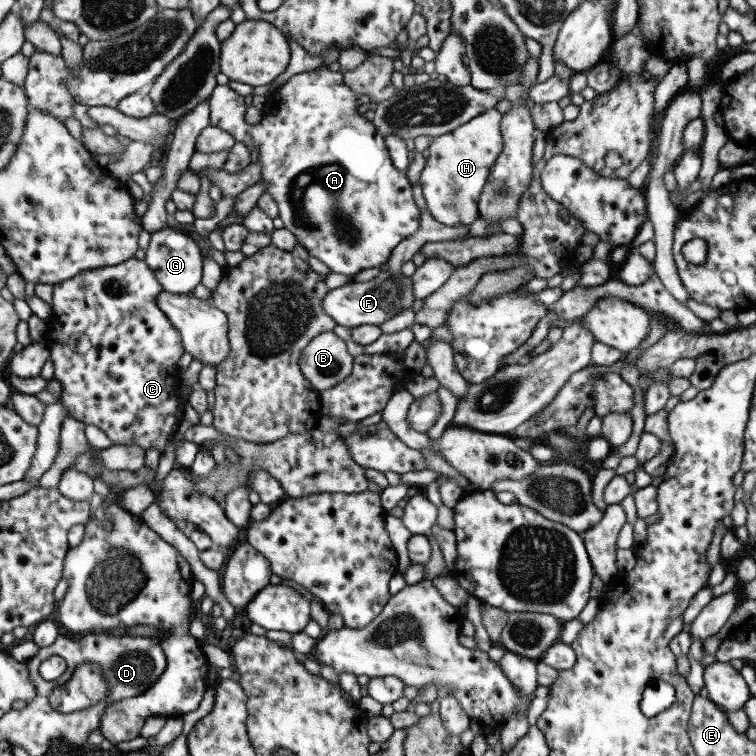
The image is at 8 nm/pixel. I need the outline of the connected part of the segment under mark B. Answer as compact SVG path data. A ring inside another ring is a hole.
M333 331L322 332L302 348L298 358L301 374L318 391L330 389L349 376L354 358Z

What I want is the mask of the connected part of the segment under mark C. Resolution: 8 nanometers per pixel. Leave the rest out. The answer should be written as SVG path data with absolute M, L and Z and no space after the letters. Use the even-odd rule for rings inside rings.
M135 257L128 258L113 266L101 266L99 268L93 268L93 270L83 270L83 272L75 274L74 277L67 278L67 280L59 282L59 284L52 285L51 314L44 320L45 334L43 334L43 340L47 344L49 351L48 359L51 360L53 365L52 376L61 385L58 395L60 397L60 403L67 411L67 415L76 418L84 426L93 425L97 427L111 441L111 445L134 445L143 451L149 450L149 448L155 448L160 453L164 450L165 444L167 444L167 438L169 438L168 433L173 432L173 426L176 426L183 419L182 407L184 405L179 399L181 394L180 388L178 387L180 370L175 365L175 362L179 360L179 356L183 354L184 350L181 348L179 333L171 326L171 322L167 320L163 311L159 310L159 306L155 304L155 297L158 296L161 289L163 288L157 282L157 279L151 272L151 269L145 264L145 261L135 259ZM79 338L87 338L89 340L89 348L83 350L81 354L75 351L75 346L77 346L76 341Z

